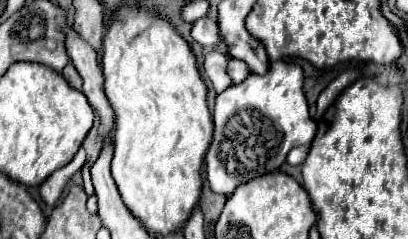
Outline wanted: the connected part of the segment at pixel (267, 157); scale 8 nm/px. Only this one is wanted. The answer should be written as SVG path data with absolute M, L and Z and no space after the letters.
M273 62L267 74L249 74L241 84L223 90L213 108L215 136L205 156L205 170L211 190L231 196L239 184L275 172L289 150L311 144L317 124L309 116L303 94L303 70L295 62Z

